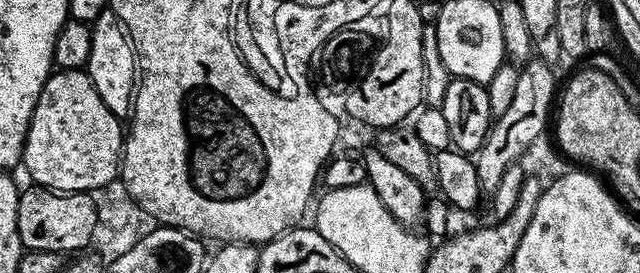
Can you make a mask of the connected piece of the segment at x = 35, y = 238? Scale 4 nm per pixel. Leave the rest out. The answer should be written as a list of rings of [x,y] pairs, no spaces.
[[[50,189],[31,190],[35,191],[24,190],[20,194],[17,209],[17,225],[24,248],[29,251],[82,252],[93,237],[93,225],[97,225],[97,209],[90,194],[60,193]]]

